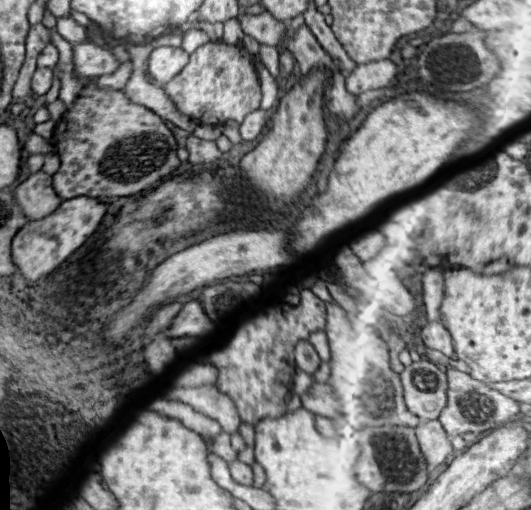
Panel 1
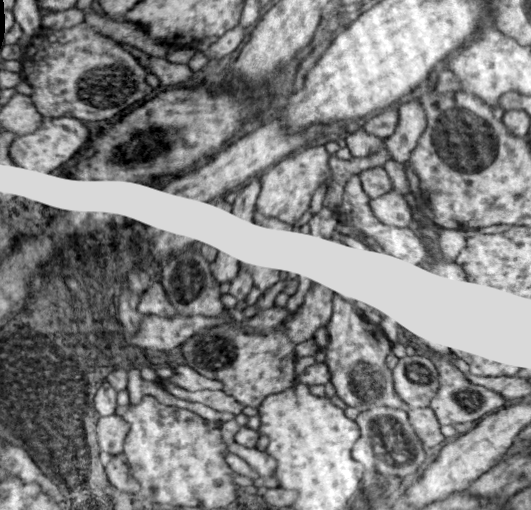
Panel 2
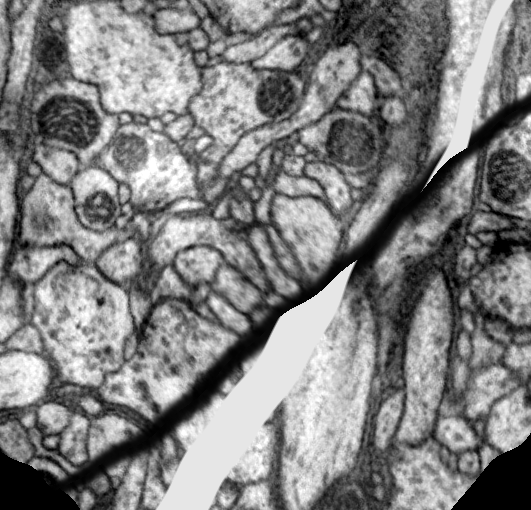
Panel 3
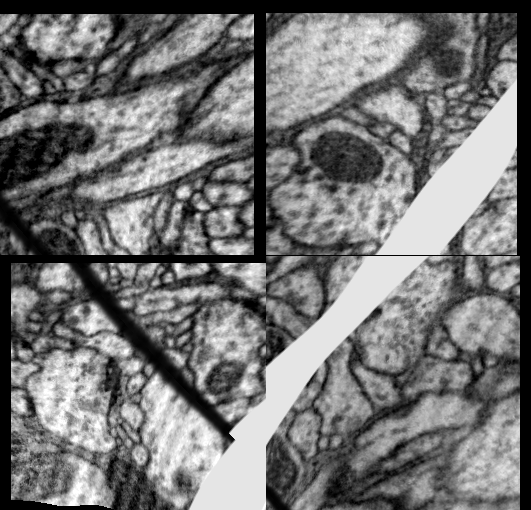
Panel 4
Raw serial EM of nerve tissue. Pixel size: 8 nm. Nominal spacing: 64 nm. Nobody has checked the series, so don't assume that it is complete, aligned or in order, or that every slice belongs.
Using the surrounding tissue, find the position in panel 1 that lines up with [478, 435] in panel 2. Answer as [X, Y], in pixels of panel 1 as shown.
[486, 445]

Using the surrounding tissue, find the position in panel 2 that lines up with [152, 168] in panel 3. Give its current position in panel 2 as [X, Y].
[356, 358]

